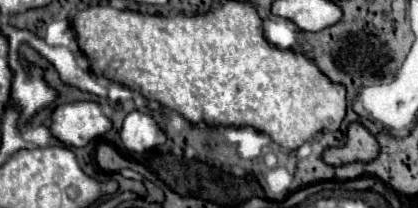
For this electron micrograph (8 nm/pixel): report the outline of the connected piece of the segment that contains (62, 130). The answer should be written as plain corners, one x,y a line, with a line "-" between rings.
95,101
59,105
51,115
51,133
69,147
85,147
93,139
111,131
111,119
103,115

